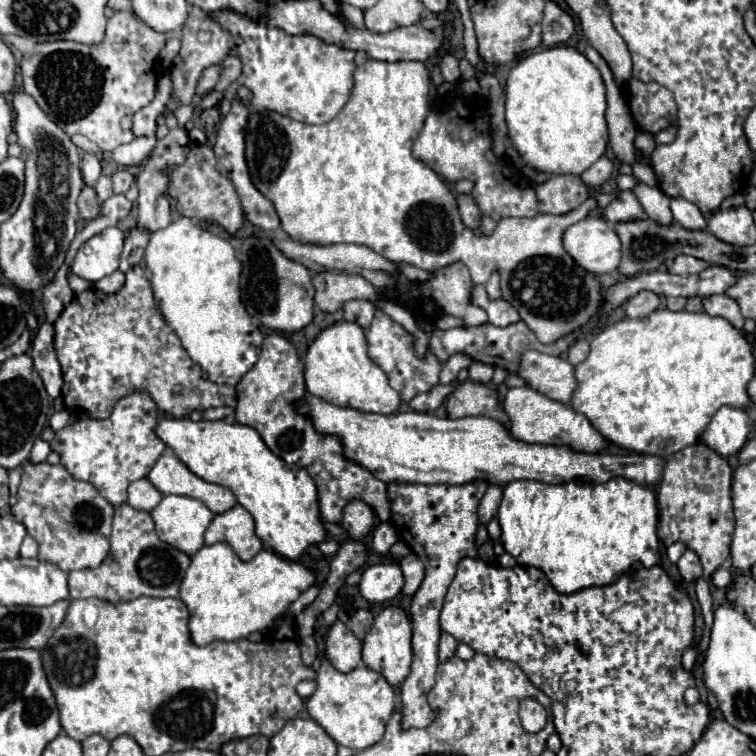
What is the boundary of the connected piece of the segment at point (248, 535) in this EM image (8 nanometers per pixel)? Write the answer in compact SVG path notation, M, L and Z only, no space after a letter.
M240 504L214 516L204 534L204 542L206 544L226 542L242 560L250 560L262 550L262 542L254 534L254 518L250 522L250 512L244 510Z

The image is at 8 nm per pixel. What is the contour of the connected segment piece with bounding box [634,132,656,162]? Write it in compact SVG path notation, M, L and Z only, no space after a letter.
M638 132L638 136L636 136L636 148L640 148L642 150L642 160L644 162L648 162L648 156L650 156L650 152L654 150L654 146L656 146L656 142L654 142L654 136L652 134L648 134L648 132Z

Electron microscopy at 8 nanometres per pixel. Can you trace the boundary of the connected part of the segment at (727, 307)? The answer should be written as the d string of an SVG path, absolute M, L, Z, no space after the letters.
M718 294L718 296L706 296L702 298L702 304L704 304L704 310L710 314L710 316L722 316L726 318L730 324L734 324L738 330L743 330L744 321L738 304L728 298L726 294Z

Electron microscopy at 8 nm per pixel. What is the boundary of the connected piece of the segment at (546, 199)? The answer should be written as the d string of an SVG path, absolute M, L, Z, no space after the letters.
M562 174L538 184L536 194L542 214L564 214L588 198L588 186L582 184L580 176Z

